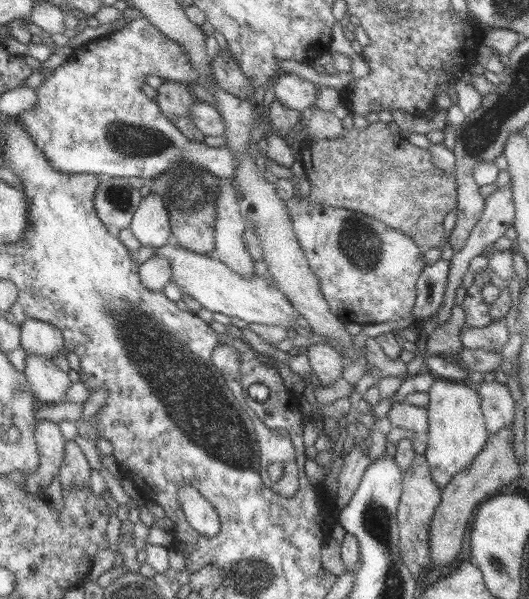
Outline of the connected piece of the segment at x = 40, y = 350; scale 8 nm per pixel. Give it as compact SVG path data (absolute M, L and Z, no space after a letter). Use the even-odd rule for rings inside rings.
M27 319L19 326L19 347L28 356L51 359L52 353L63 349L61 333L50 324Z

